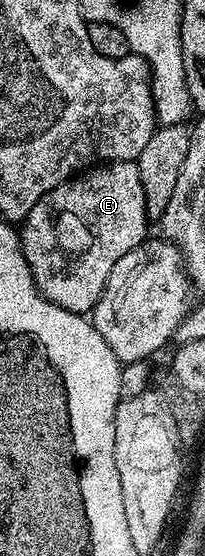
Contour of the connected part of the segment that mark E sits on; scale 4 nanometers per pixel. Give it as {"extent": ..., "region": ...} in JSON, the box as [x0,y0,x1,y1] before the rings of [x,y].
{"extent":[19,161,151,315],"region":[[[110,161],[108,163],[101,163],[96,167],[90,168],[88,171],[82,172],[80,175],[70,177],[68,181],[64,181],[62,185],[55,187],[47,195],[43,195],[43,199],[39,199],[39,203],[35,203],[35,207],[31,207],[31,211],[19,225],[21,250],[27,259],[27,267],[31,269],[31,275],[37,284],[37,292],[51,303],[55,303],[72,313],[80,313],[82,315],[92,314],[95,303],[101,298],[101,292],[105,289],[107,275],[111,275],[111,267],[115,267],[115,263],[119,263],[119,259],[123,259],[123,255],[127,255],[127,251],[139,247],[139,243],[146,240],[147,232],[145,233],[145,228],[148,225],[151,225],[151,221],[145,215],[143,179],[139,179],[139,167],[136,161]]]}

